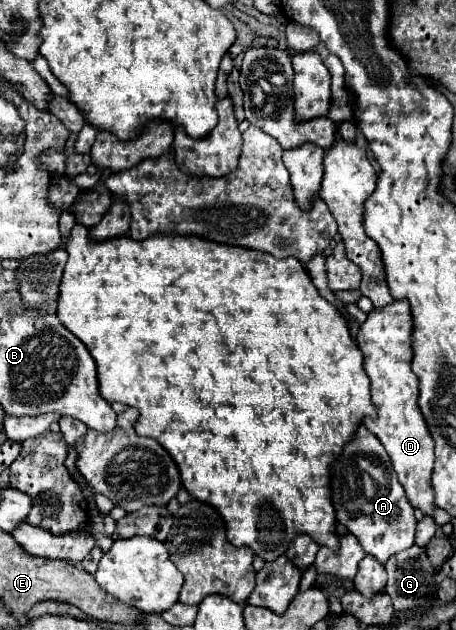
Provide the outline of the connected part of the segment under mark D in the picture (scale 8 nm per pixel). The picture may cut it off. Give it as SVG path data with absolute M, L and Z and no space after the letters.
M395 301L381 311L369 313L369 319L361 325L357 335L357 345L365 355L365 371L371 379L371 401L377 409L377 419L363 421L363 425L381 439L383 447L391 457L391 465L397 471L399 483L405 487L407 501L421 509L423 515L433 517L435 497L431 487L433 473L433 437L427 429L427 423L419 411L419 379L411 371L411 333L413 333L413 317L409 313L407 301Z

